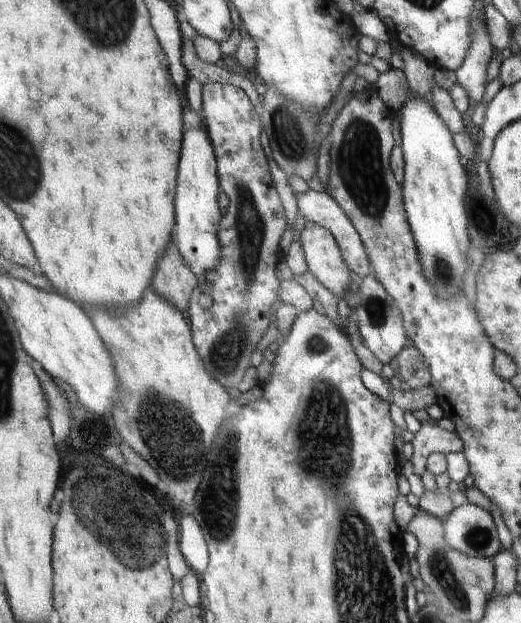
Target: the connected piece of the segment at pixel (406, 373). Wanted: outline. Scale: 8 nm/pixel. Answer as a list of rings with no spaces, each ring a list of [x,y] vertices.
[[[414,346],[404,348],[397,359],[399,362],[398,376],[409,385],[409,389],[415,391],[430,383],[429,366]]]

